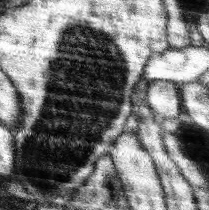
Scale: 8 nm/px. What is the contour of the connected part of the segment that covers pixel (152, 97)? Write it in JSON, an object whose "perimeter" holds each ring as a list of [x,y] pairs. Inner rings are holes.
{"perimeter":[[[156,81],[149,84],[145,100],[149,108],[155,111],[155,116],[160,118],[183,115],[181,92],[175,81]]]}

